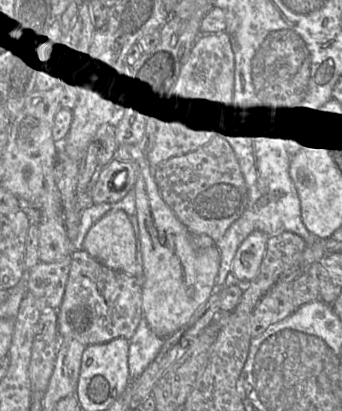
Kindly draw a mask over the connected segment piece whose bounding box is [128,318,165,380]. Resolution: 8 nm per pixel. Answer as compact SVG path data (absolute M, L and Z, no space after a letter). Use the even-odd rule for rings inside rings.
M144 318L129 340L128 366L131 380L137 378L160 353L165 339L156 335Z

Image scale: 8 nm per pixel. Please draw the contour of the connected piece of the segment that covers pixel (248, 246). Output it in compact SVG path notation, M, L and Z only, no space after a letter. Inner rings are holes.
M253 231L241 243L231 264L231 274L240 282L252 281L265 256L268 236L264 232Z

